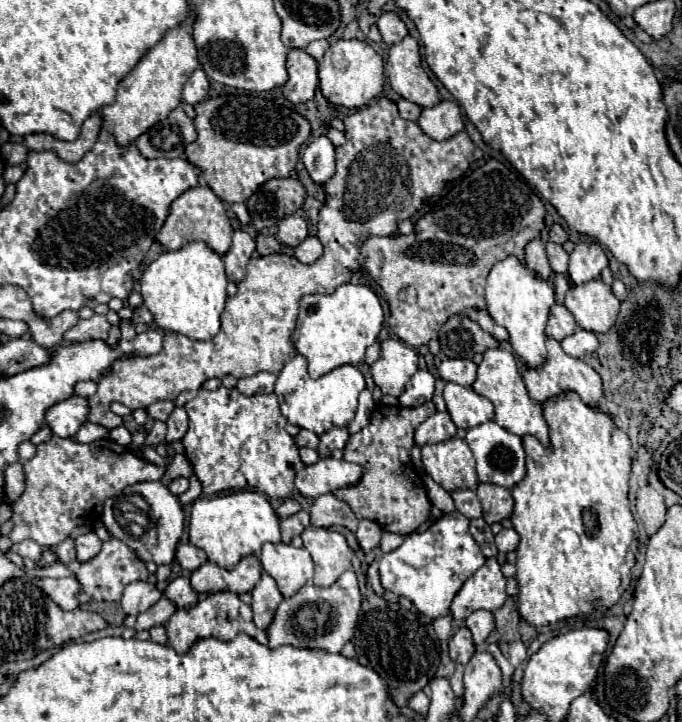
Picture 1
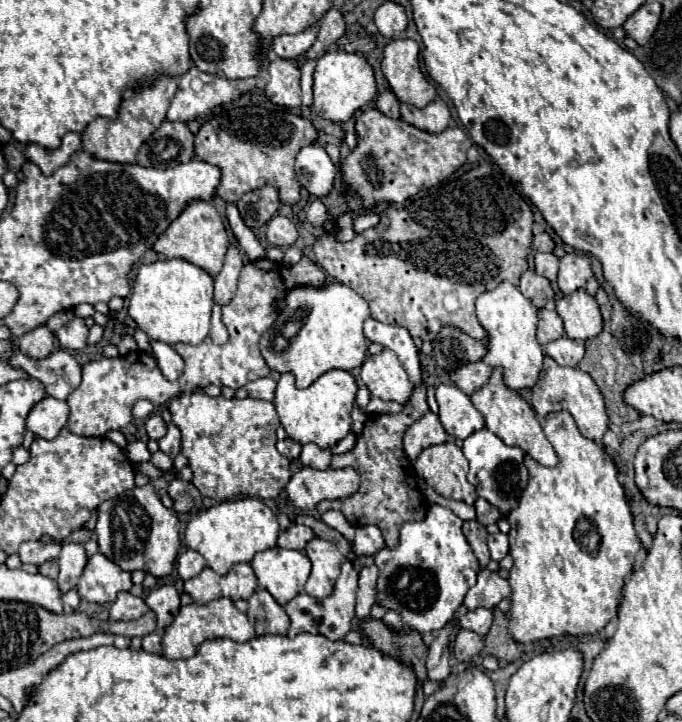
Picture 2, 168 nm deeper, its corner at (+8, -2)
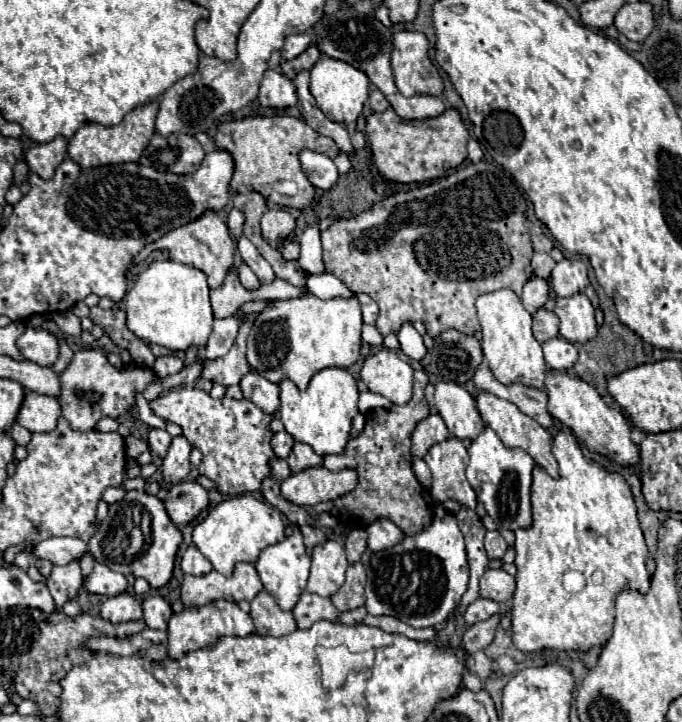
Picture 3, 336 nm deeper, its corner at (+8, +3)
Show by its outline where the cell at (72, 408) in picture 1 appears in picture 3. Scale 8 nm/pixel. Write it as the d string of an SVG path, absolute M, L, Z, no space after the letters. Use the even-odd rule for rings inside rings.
M26 393L22 407L18 411L16 423L30 429L30 433L48 433L54 431L56 421L60 417L60 403L56 397Z

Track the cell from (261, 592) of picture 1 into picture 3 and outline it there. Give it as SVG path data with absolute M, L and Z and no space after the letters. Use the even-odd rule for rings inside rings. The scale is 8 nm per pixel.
M266 591L258 593L254 597L254 601L250 603L250 617L254 619L258 635L280 637L280 635L288 635L296 629L296 621L292 617L292 613L282 611L278 607L276 599Z

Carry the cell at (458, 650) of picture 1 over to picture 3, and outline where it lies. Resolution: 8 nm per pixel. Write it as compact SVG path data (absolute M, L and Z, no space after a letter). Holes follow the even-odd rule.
M492 615L490 619L480 621L480 623L472 625L472 627L468 627L468 631L464 633L464 639L462 639L462 645L466 647L466 651L474 653L478 649L486 649L492 643L494 631L496 631L496 627L498 627L502 617L504 615Z

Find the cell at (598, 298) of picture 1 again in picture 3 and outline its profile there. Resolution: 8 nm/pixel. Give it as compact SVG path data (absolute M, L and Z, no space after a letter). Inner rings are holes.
M584 293L556 299L554 313L560 319L560 337L570 343L586 343L596 337L596 321L594 307Z

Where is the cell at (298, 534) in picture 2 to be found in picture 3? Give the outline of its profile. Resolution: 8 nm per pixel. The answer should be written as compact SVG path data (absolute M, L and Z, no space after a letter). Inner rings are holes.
M302 525L302 535L304 535L304 545L308 549L314 549L316 545L320 545L320 543L326 541L324 531L318 529L318 527L312 527L312 525Z

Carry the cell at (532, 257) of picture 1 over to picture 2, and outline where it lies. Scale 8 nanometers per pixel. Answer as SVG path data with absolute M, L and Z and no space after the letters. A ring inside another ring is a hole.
M526 270L518 284L520 292L528 296L536 308L544 308L546 300L554 298L554 292L550 288L550 282L544 276L538 276L534 270Z

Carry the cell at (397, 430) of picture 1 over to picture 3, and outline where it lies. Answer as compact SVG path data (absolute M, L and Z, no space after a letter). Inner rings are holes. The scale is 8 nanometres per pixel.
M424 371L414 373L414 395L404 405L392 405L390 409L374 409L366 415L364 431L350 439L346 445L346 451L342 455L326 455L324 467L330 471L342 471L342 469L354 469L358 473L358 485L354 491L346 493L344 497L338 497L330 503L316 505L316 513L328 511L334 515L340 523L354 527L368 527L376 519L388 517L392 519L406 535L416 535L416 531L422 531L432 523L434 503L428 495L428 491L418 483L412 471L412 453L410 453L410 439L416 423L426 419L430 415L428 403L424 399L424 387L428 385L428 375Z

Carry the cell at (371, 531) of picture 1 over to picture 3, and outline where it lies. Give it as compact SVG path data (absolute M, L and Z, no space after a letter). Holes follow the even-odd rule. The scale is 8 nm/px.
M378 519L372 525L366 527L368 531L368 549L370 551L382 551L388 547L394 547L396 543L400 543L406 535L404 531L400 531L400 527L396 523L392 523L390 519Z

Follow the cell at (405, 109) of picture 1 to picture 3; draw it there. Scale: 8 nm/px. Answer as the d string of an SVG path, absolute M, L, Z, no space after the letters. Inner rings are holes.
M372 89L372 91L370 91L368 105L370 105L370 109L376 111L376 113L382 113L382 111L386 111L386 109L390 107L390 103L386 101L386 97L384 97L378 89Z

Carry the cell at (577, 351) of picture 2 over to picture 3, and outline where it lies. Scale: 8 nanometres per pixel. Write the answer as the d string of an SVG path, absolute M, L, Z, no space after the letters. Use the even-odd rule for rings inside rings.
M554 337L546 343L542 343L542 349L544 349L544 359L546 359L548 367L554 371L568 371L578 359L576 345L572 345L570 341L566 341L562 337Z

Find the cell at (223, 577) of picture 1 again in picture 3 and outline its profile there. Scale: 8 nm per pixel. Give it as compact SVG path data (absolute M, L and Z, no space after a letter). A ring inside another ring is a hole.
M238 563L230 577L224 577L218 571L210 571L202 577L184 575L180 587L184 607L204 607L216 599L232 603L252 601L262 589L264 585L252 563Z

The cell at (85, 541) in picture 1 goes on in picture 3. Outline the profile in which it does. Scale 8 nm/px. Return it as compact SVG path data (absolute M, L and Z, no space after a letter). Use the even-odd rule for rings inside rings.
M72 561L62 567L56 565L48 577L48 589L56 601L56 609L62 609L66 601L76 599L80 585L82 585L82 575L78 561Z

